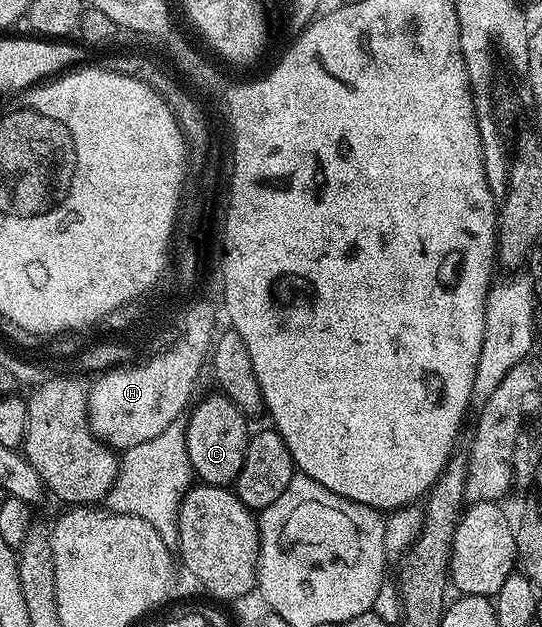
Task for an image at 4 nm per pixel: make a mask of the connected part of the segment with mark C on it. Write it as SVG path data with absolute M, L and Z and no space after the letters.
M215 392L209 398L191 407L184 426L186 452L190 456L193 475L206 486L227 486L235 483L246 456L250 429L244 421L246 415L223 392Z

